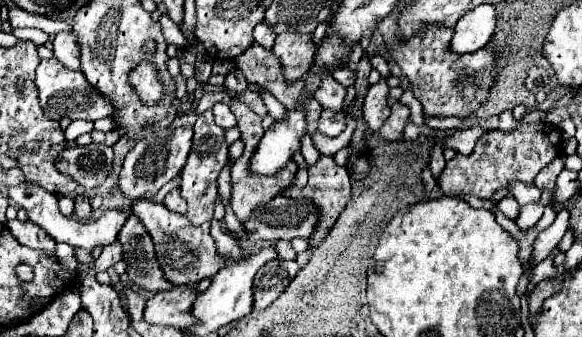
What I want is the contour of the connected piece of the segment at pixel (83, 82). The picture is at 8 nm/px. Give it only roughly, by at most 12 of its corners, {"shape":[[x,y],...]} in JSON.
{"shape":[[42,60],[44,114],[96,122],[116,114],[80,70]]}

